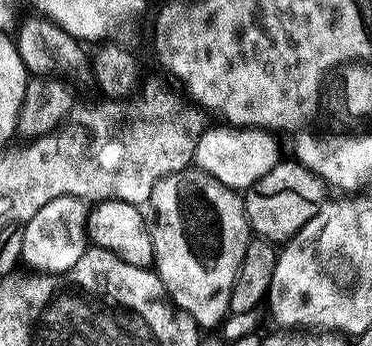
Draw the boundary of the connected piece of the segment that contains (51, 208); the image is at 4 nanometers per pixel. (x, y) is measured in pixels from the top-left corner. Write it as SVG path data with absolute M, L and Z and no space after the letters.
M56 198L23 226L22 257L30 262L32 269L37 272L60 273L70 270L83 256L87 249L87 223L90 217L90 207L83 198Z

